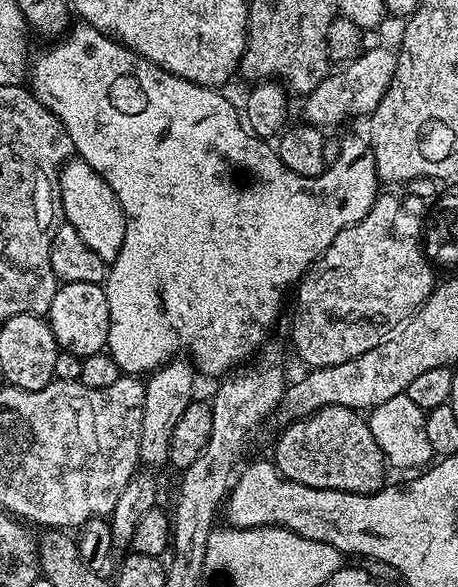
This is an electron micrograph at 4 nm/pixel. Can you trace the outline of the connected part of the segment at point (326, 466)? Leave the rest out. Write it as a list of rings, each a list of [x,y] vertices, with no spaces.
[[[327,405],[283,428],[284,434],[276,441],[274,464],[289,481],[343,493],[376,493],[385,488],[382,447],[378,447],[378,439],[374,439],[367,420],[357,410]]]

